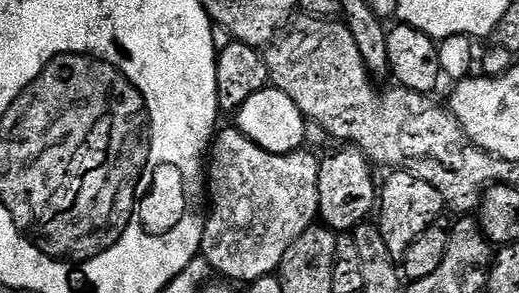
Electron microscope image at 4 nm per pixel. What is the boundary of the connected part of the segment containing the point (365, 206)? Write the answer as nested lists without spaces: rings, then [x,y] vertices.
[[[339,148],[336,154],[325,157],[319,164],[319,179],[317,180],[317,196],[319,210],[317,218],[328,230],[336,232],[351,232],[361,222],[372,217],[377,206],[377,182],[367,175],[369,159],[358,148]]]

